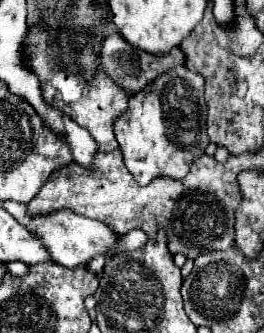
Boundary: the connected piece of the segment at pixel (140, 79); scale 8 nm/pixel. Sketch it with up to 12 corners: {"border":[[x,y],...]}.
{"border":[[112,33],[102,45],[106,73],[128,93],[184,65],[174,47],[150,55]]}

